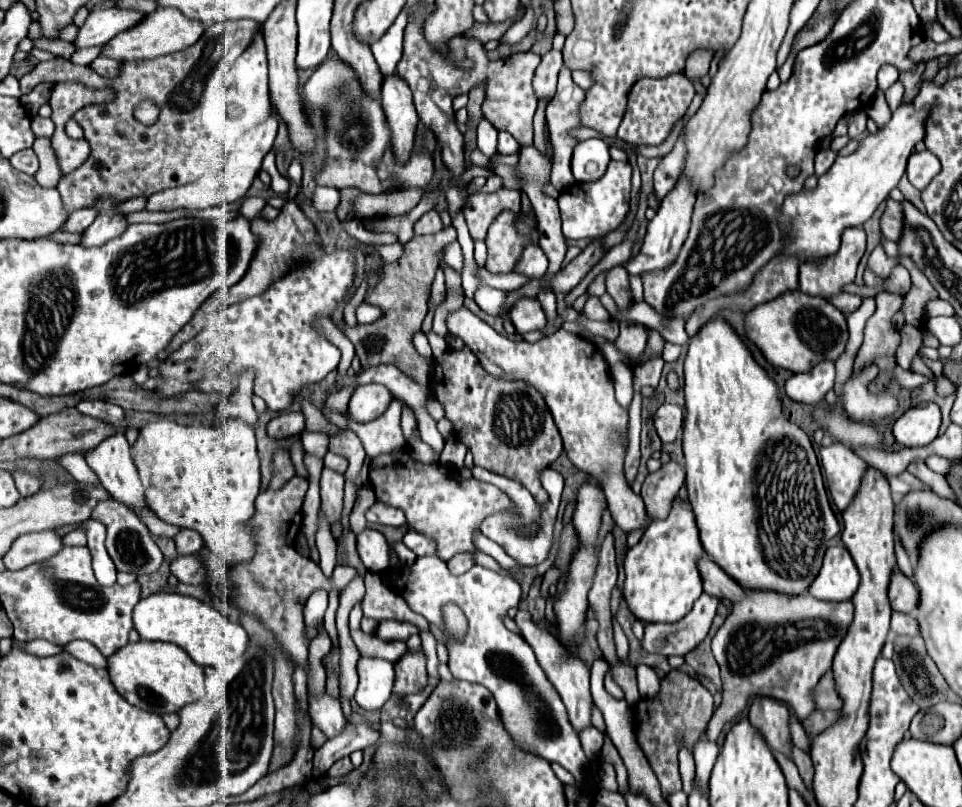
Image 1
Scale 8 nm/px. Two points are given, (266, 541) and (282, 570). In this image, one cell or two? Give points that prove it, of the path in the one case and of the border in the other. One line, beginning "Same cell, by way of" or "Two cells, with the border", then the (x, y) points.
Same cell, by way of (279, 567)

